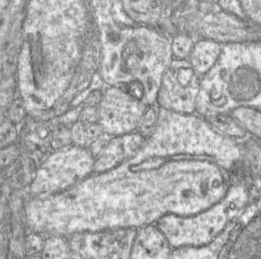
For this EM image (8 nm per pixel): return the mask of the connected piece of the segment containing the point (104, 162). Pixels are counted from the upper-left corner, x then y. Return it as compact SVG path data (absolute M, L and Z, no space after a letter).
M138 132L113 137L103 152L95 159L93 173L106 172L134 156L146 138Z

